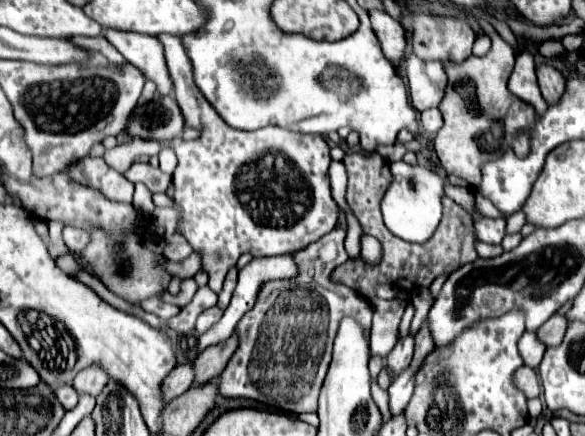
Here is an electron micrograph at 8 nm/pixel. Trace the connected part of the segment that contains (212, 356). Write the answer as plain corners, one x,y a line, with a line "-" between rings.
233,333
227,341
219,343
219,345
211,345
205,351
201,351
199,357
193,363
195,381
197,383
207,383
209,379
221,375
225,365
229,363
233,353
237,351
237,345
239,345
239,339
237,339
237,333

